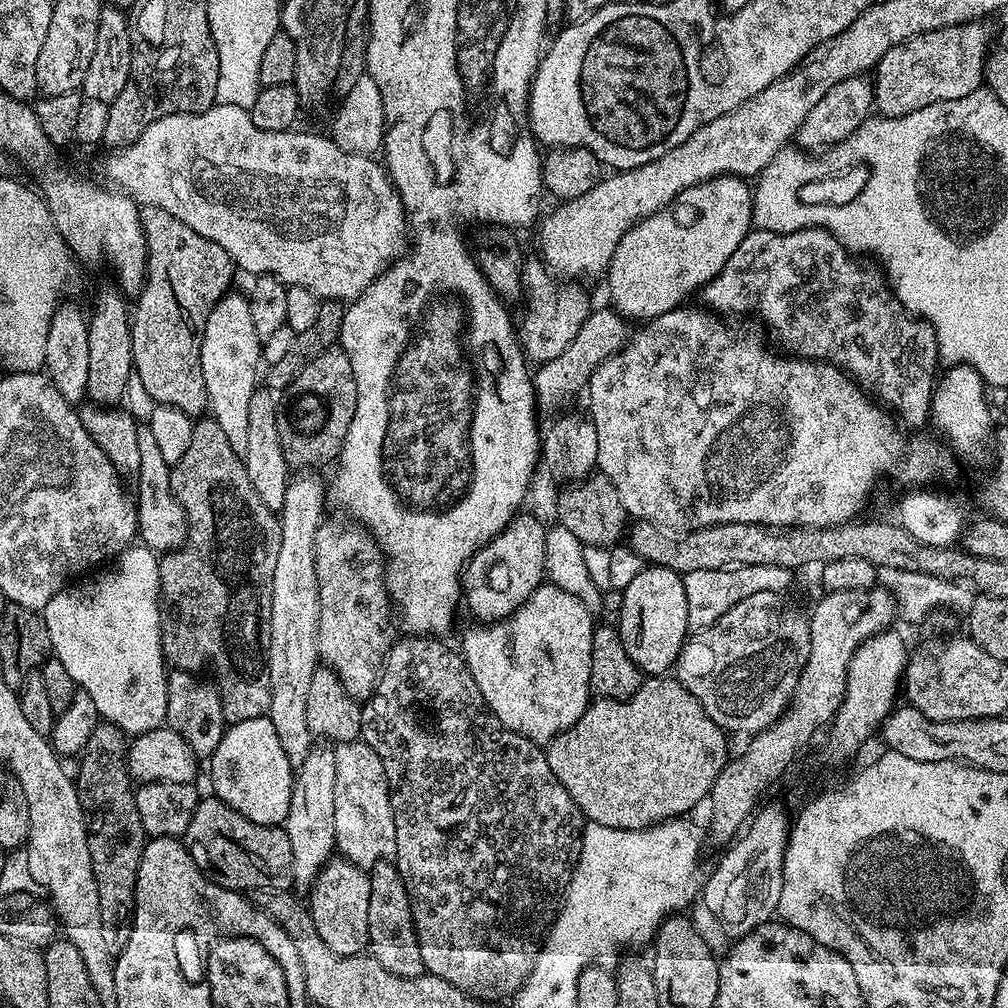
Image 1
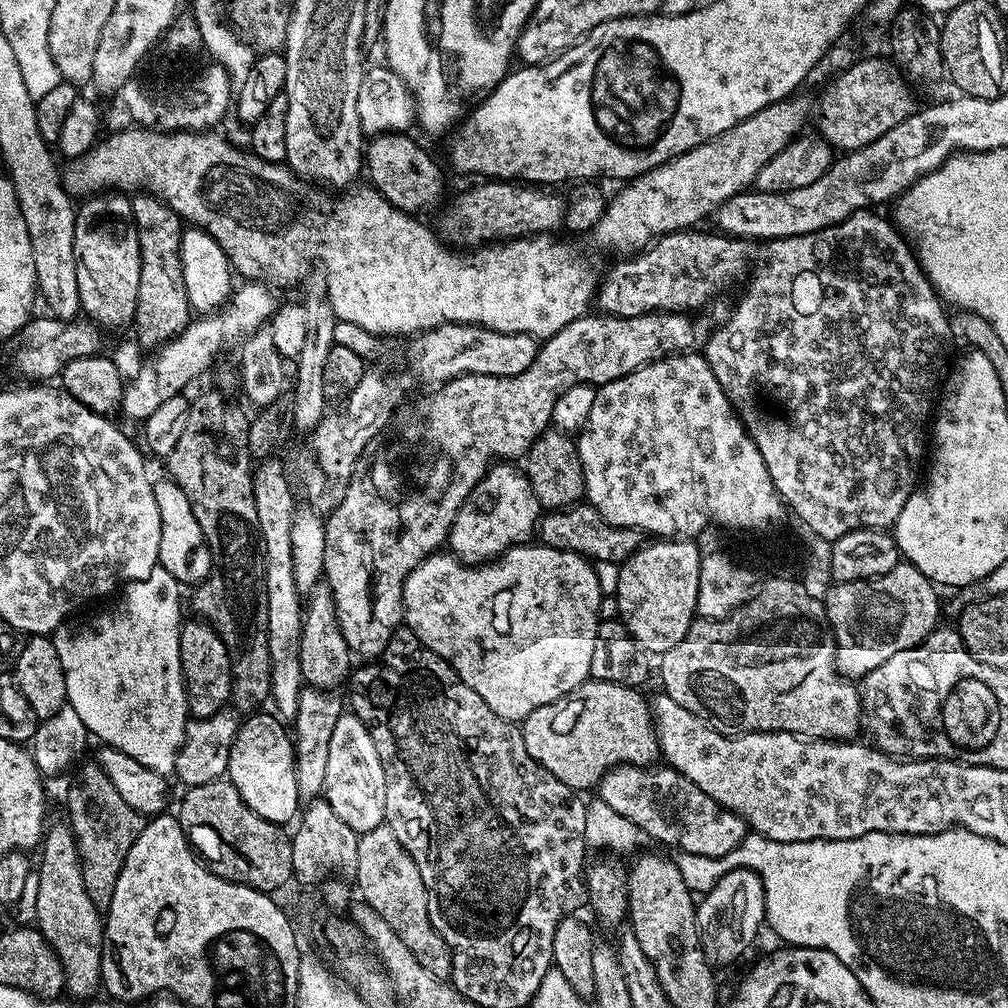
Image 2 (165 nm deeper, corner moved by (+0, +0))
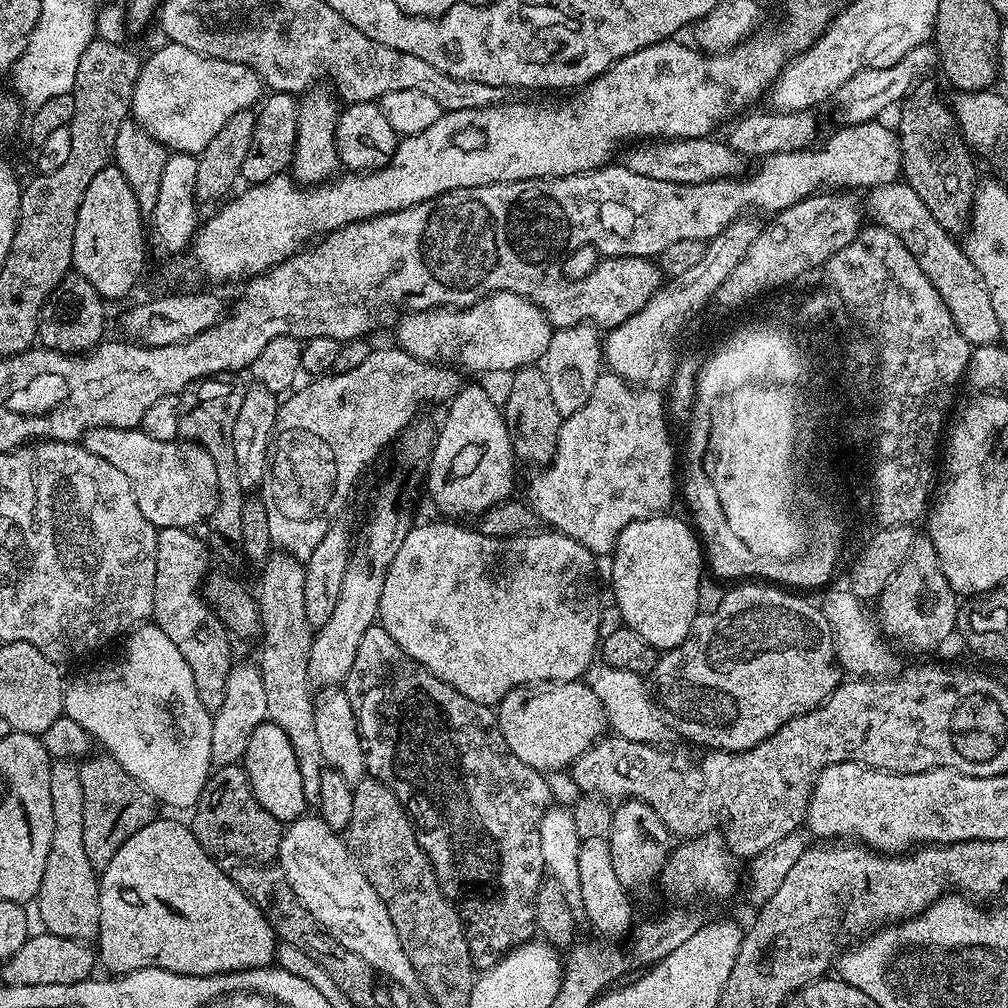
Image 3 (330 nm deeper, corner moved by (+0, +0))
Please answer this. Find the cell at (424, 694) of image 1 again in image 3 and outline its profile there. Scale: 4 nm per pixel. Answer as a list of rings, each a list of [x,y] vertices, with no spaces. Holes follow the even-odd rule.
[[[379,623],[370,626],[366,634],[362,634],[362,642],[358,642],[358,654],[354,654],[354,666],[350,666],[350,674],[344,679],[344,693],[350,698],[350,706],[356,711],[356,722],[360,725],[360,741],[364,751],[364,766],[367,775],[374,780],[381,780],[388,789],[398,798],[398,802],[408,811],[408,817],[412,819],[412,827],[416,829],[416,837],[422,846],[422,850],[430,858],[434,866],[434,874],[440,883],[440,889],[447,894],[460,909],[460,915],[468,931],[468,945],[472,955],[472,963],[477,969],[487,970],[501,960],[507,952],[511,952],[520,944],[526,944],[533,939],[536,927],[536,895],[541,884],[546,879],[546,869],[542,858],[542,842],[540,841],[540,819],[544,816],[545,808],[553,803],[552,792],[548,789],[545,773],[526,766],[506,746],[506,738],[502,738],[502,730],[496,721],[496,713],[487,704],[479,704],[466,694],[458,694],[454,686],[442,682],[426,666],[419,664]]]

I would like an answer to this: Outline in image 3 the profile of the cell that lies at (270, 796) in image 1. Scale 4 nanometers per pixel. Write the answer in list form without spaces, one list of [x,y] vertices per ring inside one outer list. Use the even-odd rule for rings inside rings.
[[[265,722],[250,734],[250,742],[246,746],[246,754],[242,761],[250,786],[254,790],[254,798],[262,802],[262,807],[270,810],[274,818],[281,822],[291,822],[305,815],[306,801],[302,794],[302,773],[298,770],[298,758],[294,758],[294,749],[290,746],[290,738],[286,738],[282,726]]]

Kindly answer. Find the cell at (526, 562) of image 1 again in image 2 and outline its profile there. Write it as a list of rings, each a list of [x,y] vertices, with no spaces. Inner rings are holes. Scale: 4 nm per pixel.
[[[496,462],[462,502],[446,544],[463,564],[486,564],[517,544],[529,543],[541,517],[542,509],[528,477],[515,463]]]

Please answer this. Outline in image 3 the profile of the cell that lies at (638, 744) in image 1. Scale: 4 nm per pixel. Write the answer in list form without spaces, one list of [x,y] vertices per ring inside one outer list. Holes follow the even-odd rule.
[[[580,680],[523,684],[500,700],[495,713],[502,738],[506,738],[506,746],[510,746],[514,758],[545,774],[567,769],[606,732],[602,702],[598,702],[598,694]]]

